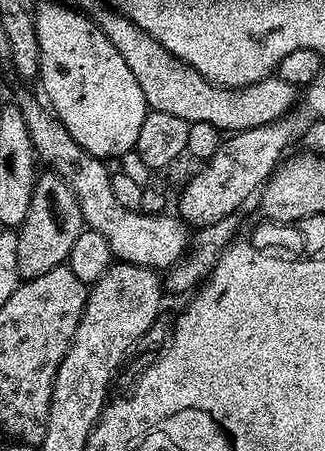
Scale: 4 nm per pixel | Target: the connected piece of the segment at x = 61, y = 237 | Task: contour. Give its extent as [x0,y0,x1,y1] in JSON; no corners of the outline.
[17,170,84,280]

